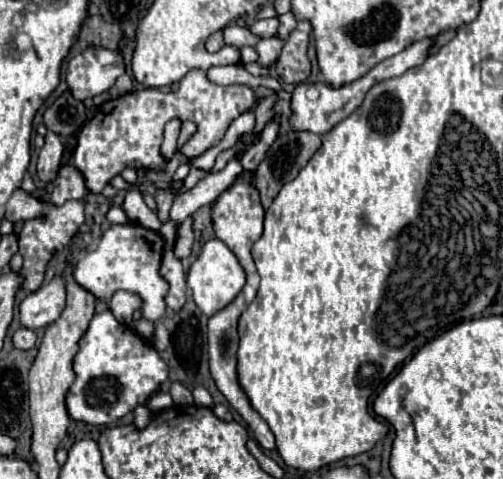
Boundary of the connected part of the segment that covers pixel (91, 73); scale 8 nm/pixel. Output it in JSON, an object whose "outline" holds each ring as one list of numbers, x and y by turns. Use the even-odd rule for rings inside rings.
{"outline":[[88,47,68,63,66,83,78,101,96,97,108,91,120,75,124,75,126,63,120,51,104,47]]}

